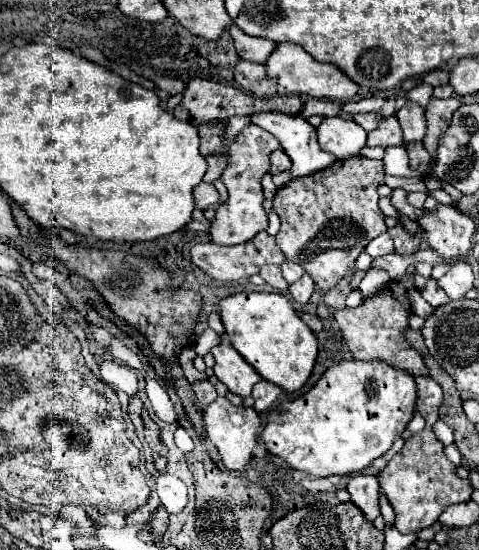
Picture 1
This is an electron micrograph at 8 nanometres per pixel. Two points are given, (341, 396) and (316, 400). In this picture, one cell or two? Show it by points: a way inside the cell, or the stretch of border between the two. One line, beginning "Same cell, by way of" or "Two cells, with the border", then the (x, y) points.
Same cell, by way of (328, 402)

